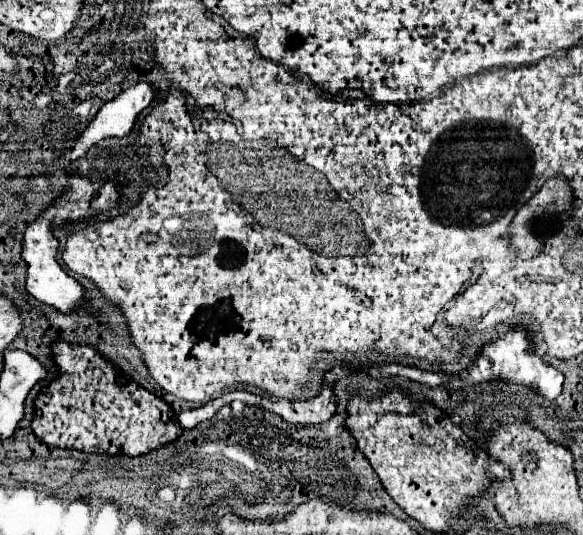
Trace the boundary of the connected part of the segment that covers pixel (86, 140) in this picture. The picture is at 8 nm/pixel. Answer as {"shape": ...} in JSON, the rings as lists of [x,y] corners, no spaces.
{"shape":[[[139,82],[139,84],[135,84],[135,86],[127,88],[127,90],[123,90],[115,100],[107,102],[107,104],[97,112],[95,120],[87,126],[87,130],[83,132],[83,136],[77,140],[75,148],[67,150],[67,152],[59,158],[59,164],[65,166],[65,168],[69,168],[71,162],[75,162],[75,160],[81,158],[85,152],[89,152],[89,150],[93,148],[93,144],[101,142],[101,140],[105,140],[105,138],[122,139],[127,137],[133,130],[135,120],[137,120],[137,108],[147,108],[147,106],[151,104],[153,96],[155,96],[155,92],[153,92],[151,84],[147,84],[147,82]]]}

